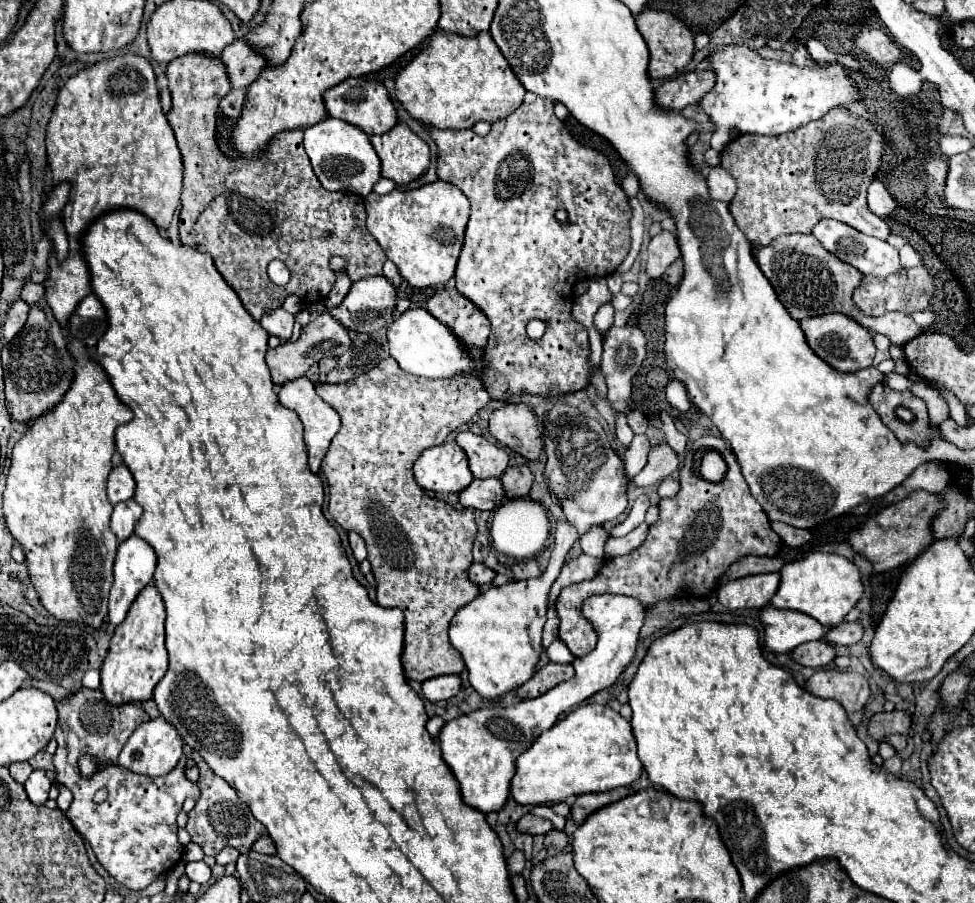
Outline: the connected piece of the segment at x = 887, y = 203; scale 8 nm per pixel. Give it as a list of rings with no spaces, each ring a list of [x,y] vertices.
[[[873,181],[869,185],[867,199],[869,199],[869,209],[879,217],[887,217],[895,209],[895,199],[889,195],[889,191],[883,187],[881,181]]]

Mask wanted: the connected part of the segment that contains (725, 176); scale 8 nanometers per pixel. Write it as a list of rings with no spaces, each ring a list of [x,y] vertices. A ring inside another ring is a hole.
[[[721,165],[711,167],[707,183],[709,183],[709,191],[711,191],[713,199],[729,203],[735,197],[735,193],[737,193],[737,181],[735,181],[735,177],[727,169],[723,169]]]

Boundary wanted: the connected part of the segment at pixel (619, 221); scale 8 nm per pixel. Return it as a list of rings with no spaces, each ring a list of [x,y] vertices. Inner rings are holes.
[[[525,93],[523,103],[519,105],[519,109],[515,109],[509,117],[499,119],[491,125],[491,131],[485,137],[479,137],[473,129],[463,129],[463,131],[441,131],[437,127],[429,127],[425,125],[425,129],[429,131],[431,139],[437,143],[437,177],[459,187],[467,199],[471,201],[471,217],[467,223],[467,231],[465,231],[465,243],[459,255],[459,263],[457,263],[457,271],[455,271],[455,289],[465,295],[471,303],[475,303],[485,317],[491,321],[491,335],[489,335],[489,345],[485,349],[485,367],[481,373],[483,385],[487,389],[487,393],[491,395],[493,401],[509,401],[511,397],[521,397],[521,395],[539,395],[539,397],[547,397],[547,399],[555,399],[559,395],[565,393],[575,393],[579,389],[585,387],[587,383],[587,375],[589,375],[589,339],[587,339],[587,329],[573,319],[571,315],[571,307],[575,301],[573,295],[573,285],[591,277],[607,277],[611,273],[615,273],[615,269],[621,265],[621,261],[627,257],[629,247],[631,247],[631,237],[629,237],[629,219],[631,219],[631,207],[629,207],[629,199],[623,193],[623,189],[615,183],[615,175],[613,169],[609,165],[609,159],[603,157],[601,153],[589,149],[589,147],[581,147],[565,129],[565,125],[555,117],[553,113],[553,101],[551,99],[541,99],[535,93]],[[557,209],[565,209],[569,219],[567,225],[559,225],[559,221],[555,219],[555,211]],[[531,319],[541,319],[547,329],[545,335],[539,341],[533,341],[527,337],[527,323]]]

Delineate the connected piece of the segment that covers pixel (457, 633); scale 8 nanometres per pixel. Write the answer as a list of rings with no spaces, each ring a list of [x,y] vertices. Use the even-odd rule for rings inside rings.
[[[561,517],[555,527],[555,551],[547,571],[541,577],[493,585],[469,601],[469,605],[461,607],[453,617],[449,627],[449,641],[461,653],[469,671],[469,683],[481,697],[491,699],[495,695],[505,695],[533,677],[541,653],[547,595],[565,563],[565,555],[575,541],[579,541],[579,533],[575,533],[575,527],[565,517]]]

